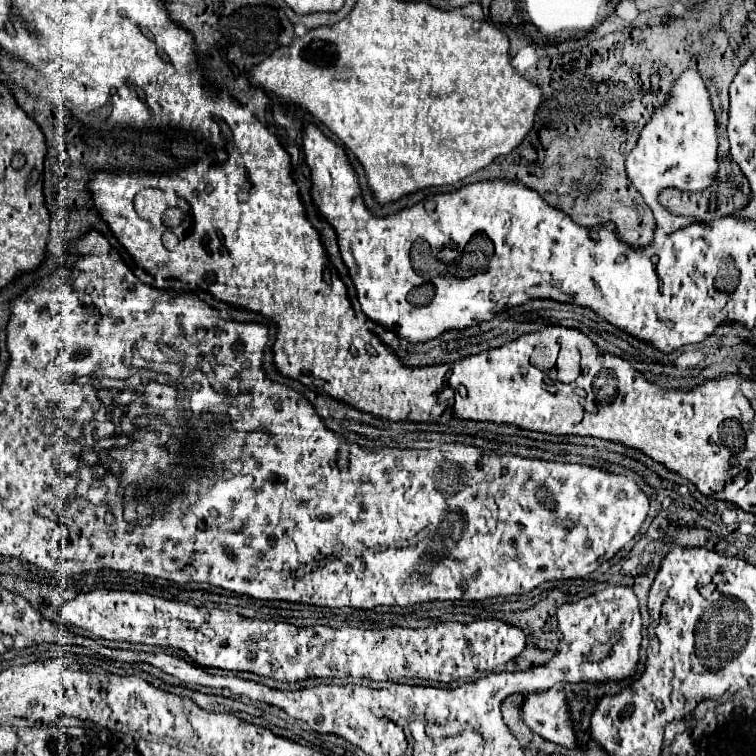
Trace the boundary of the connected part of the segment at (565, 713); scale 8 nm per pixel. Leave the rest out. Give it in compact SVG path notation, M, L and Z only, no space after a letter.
M562 683L550 687L544 693L532 693L520 707L522 721L544 739L558 743L566 749L578 747L574 719L566 701Z

